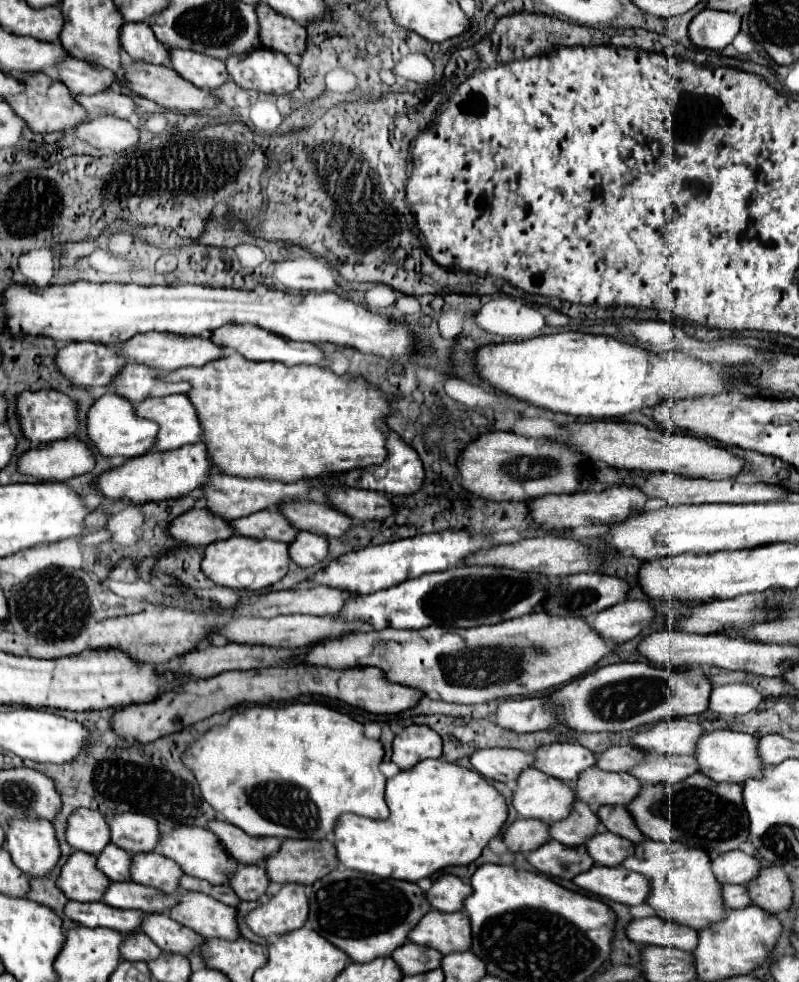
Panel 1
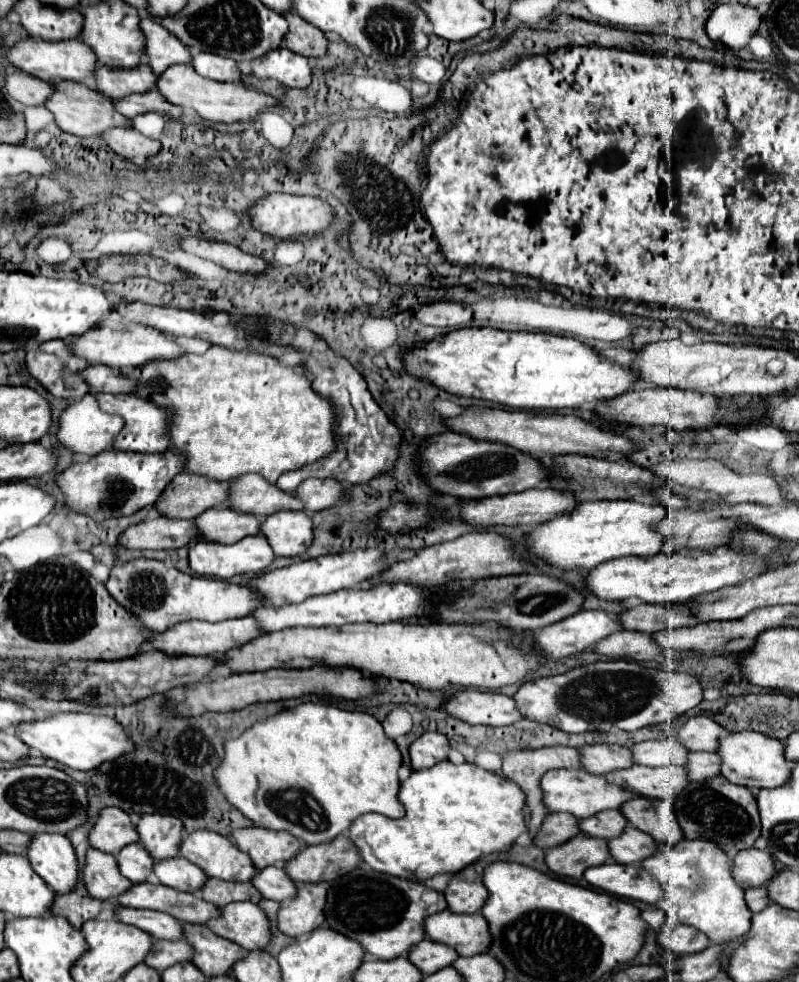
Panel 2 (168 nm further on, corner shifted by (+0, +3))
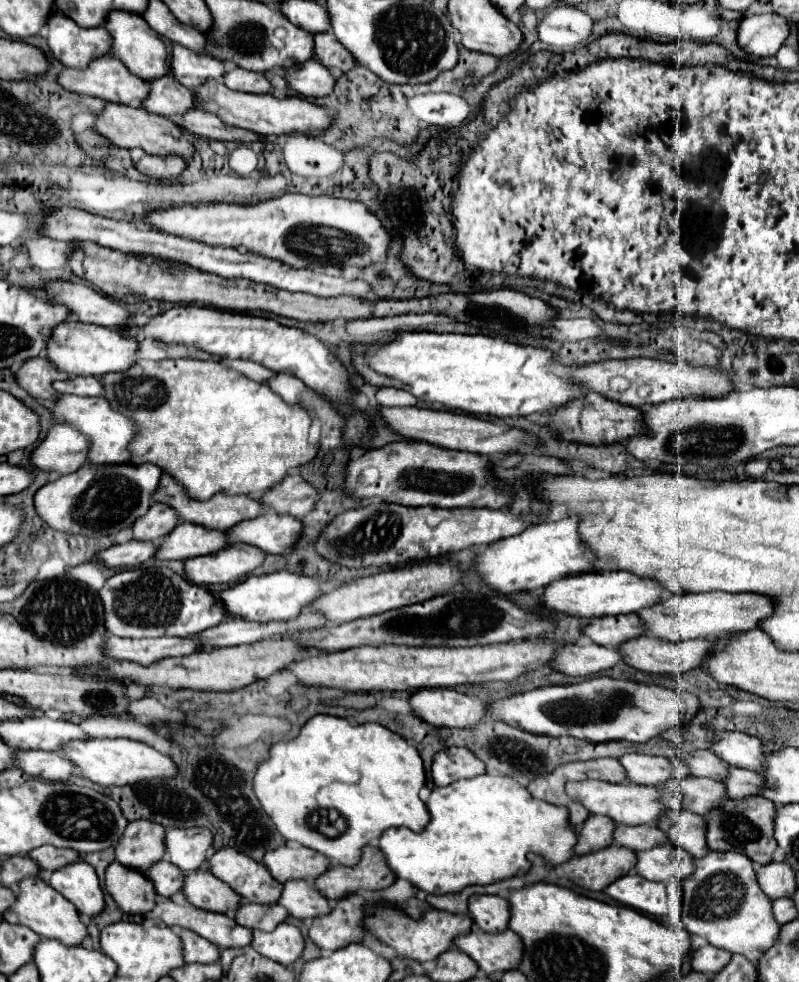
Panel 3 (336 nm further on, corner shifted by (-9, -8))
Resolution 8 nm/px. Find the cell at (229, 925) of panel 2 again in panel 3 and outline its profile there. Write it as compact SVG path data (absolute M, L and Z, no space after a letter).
M280 924L276 930L272 932L262 932L262 930L254 930L254 940L252 940L252 948L274 960L280 962L284 966L294 964L300 954L304 952L306 946L306 938L302 936L300 928L294 924Z

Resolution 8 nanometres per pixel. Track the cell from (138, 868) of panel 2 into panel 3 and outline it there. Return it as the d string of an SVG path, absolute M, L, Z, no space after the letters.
M160 860L156 862L150 870L148 870L148 878L154 882L156 892L164 898L170 898L172 894L180 892L184 886L184 876L180 872L180 868L176 868L172 862L168 860Z

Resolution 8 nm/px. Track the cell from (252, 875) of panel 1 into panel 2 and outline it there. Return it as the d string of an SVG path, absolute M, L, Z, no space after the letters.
M265 867L253 877L253 887L265 897L273 901L287 901L295 895L295 883L285 875L281 867Z

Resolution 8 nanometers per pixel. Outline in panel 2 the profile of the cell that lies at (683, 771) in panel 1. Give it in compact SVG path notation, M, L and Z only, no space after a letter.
M689 753L685 765L689 781L705 781L719 775L719 763L717 753Z

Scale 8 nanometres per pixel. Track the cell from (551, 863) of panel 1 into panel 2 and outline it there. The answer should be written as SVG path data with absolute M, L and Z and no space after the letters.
M581 833L575 839L545 851L547 867L561 877L573 879L579 879L587 867L603 865L607 861L611 861L607 853L607 841L585 837Z

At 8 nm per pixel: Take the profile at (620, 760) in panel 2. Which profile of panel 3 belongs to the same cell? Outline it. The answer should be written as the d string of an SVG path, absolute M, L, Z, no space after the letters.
M626 754L620 758L620 764L626 768L630 782L644 786L660 786L664 784L664 780L688 778L688 766L680 764L680 760L644 754Z

